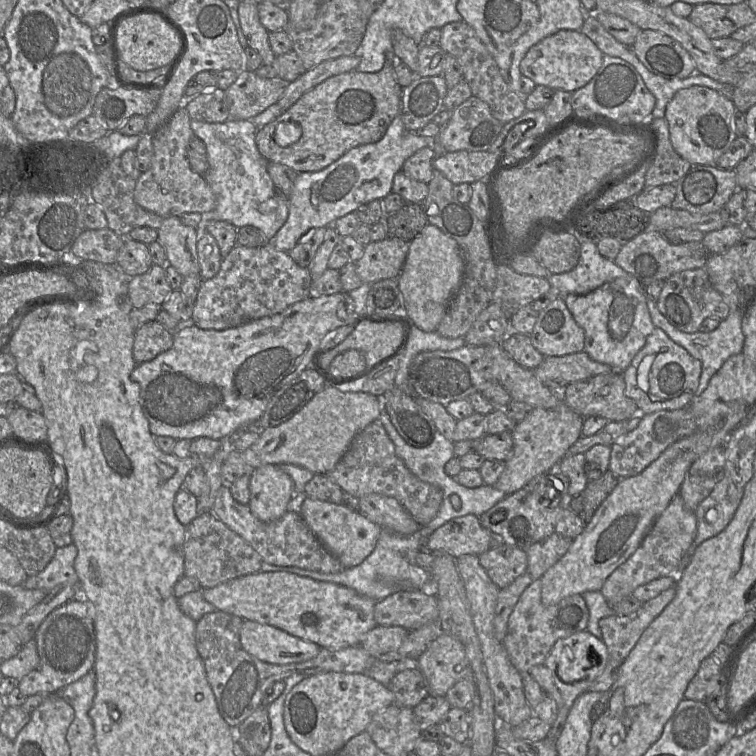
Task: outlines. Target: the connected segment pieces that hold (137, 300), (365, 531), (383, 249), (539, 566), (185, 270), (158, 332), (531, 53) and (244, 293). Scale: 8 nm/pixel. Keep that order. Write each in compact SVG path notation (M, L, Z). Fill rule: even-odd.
M154 264L146 273L128 278L127 285L133 308L141 308L146 304L161 305L172 292L165 276L165 267Z
M306 497L299 513L323 546L339 560L345 569L359 565L371 554L382 531L379 525L344 504Z
M395 237L370 242L363 256L355 263L355 270L363 284L384 279L397 279L409 251L409 242Z
M554 532L548 538L526 548L528 557L527 572L533 580L541 578L548 569L556 564L567 553L573 541L573 539Z
M171 216L163 218L157 233L157 241L165 251L167 264L183 277L200 275L195 228L184 225L179 217Z
M150 321L135 330L133 358L136 365L150 361L173 345L173 333L157 321Z
M560 30L534 44L520 62L520 73L536 85L553 90L574 92L585 86L597 74L603 63L603 52L580 30Z
M267 242L264 246L256 247L256 248L236 245L228 253L228 255L222 259L221 266L218 273L213 278L202 281L197 293L194 307L193 307L191 321L194 323L195 326L201 329L224 330L224 329L234 328L244 323L247 323L249 321L253 321L263 317L281 313L282 311L284 311L285 309L293 305L294 303L306 299L311 295L311 284L312 284L312 278L308 268L302 268L298 266L288 255L288 252L284 252L276 249L274 246L269 244L269 242Z

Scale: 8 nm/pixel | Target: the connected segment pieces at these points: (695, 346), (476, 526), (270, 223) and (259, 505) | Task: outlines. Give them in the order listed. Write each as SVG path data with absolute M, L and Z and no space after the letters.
M647 297L647 306L655 328L663 330L676 344L683 347L693 358L701 363L701 375L696 395L701 395L707 388L711 377L721 368L723 363L731 356L740 353L744 346L742 332L742 315L740 312L730 311L728 316L720 321L719 326L711 332L685 333L672 326L660 313L656 302Z
M468 514L456 517L428 536L425 549L445 553L455 559L467 555L481 555L491 549L492 532L483 527L479 517Z
M191 119L190 126L191 126L191 129L194 135L198 137L205 144L206 152L207 152L207 159L208 159L208 169L204 175L204 178L206 182L209 184L209 186L211 187L216 197L216 207L209 213L200 213L200 214L206 215L208 220L229 222L236 228L240 228L242 226L254 226L255 228L262 231L267 239L272 239L287 220L288 197L283 195L274 185L267 170L268 161L260 154L257 148L255 138L256 138L256 133L259 128L251 120L234 120L234 119L229 119L223 123L207 123L207 122L202 122L202 121Z
M275 464L254 468L249 478L249 508L261 521L279 519L289 511L289 502L294 494L291 477Z

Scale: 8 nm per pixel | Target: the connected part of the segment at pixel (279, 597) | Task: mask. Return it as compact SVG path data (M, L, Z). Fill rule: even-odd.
M259 571L203 588L202 593L219 611L277 627L329 650L360 646L362 637L378 625L374 618L376 600L336 583L288 572Z

